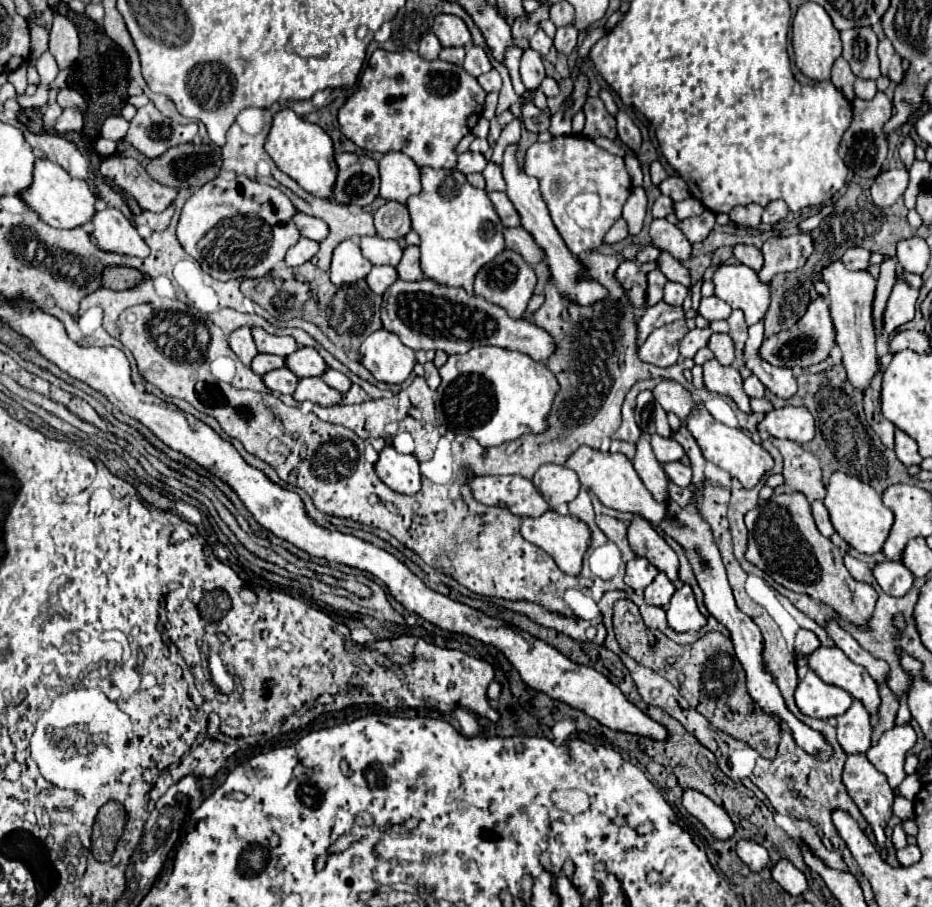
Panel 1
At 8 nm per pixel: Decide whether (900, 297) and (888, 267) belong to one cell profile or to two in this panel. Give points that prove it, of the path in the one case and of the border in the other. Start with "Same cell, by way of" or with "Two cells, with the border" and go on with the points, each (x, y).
Two cells, with the border (879, 334), (881, 333), (882, 328), (882, 315), (885, 313), (887, 300), (891, 295), (893, 286), (896, 284), (897, 278)

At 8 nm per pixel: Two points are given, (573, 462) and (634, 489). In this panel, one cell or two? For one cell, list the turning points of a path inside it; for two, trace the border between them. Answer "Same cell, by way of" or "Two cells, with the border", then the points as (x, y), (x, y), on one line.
Same cell, by way of (602, 482)

